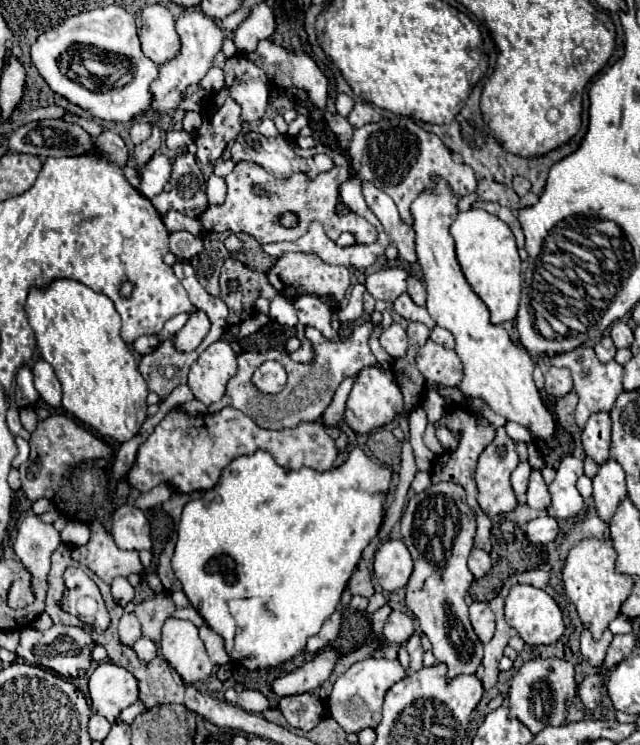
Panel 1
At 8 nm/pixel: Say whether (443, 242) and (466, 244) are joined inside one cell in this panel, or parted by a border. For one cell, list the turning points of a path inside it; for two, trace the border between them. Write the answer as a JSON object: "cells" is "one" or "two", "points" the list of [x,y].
{"cells":"two","points":[[458,212],[455,221],[451,224],[450,233],[455,239],[456,255],[458,263],[461,265],[461,270],[470,287],[473,288],[479,298]]}

